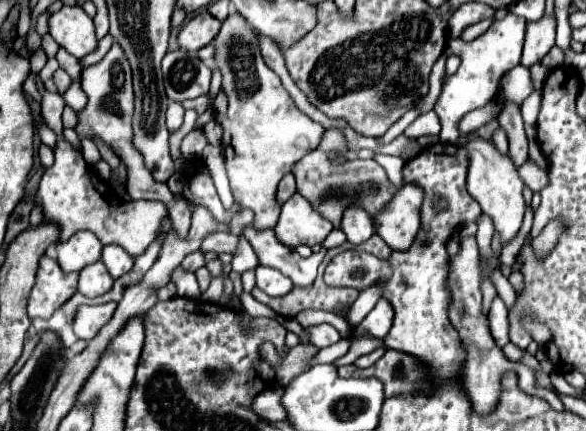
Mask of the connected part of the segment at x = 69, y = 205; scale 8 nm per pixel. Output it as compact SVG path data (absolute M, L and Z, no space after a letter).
M35 77L37 91L41 93L41 113L47 121L47 125L59 135L59 143L55 147L55 165L49 167L39 183L39 191L35 197L35 203L43 205L43 215L47 221L53 221L61 229L61 239L67 241L71 235L75 235L81 229L93 231L103 245L121 245L129 255L139 255L151 241L157 237L157 229L161 221L169 215L167 209L163 209L161 201L123 201L119 193L109 185L109 181L101 179L97 171L85 163L83 155L71 147L71 143L63 137L63 125L61 125L61 113L65 107L65 101L57 93L49 93L41 81L41 77Z

